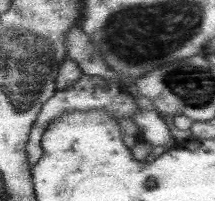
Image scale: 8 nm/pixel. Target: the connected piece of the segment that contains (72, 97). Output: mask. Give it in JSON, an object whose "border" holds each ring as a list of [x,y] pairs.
{"border":[[[83,75],[74,85],[71,85],[68,89],[58,90],[53,99],[50,99],[45,103],[45,106],[40,110],[39,118],[33,125],[33,130],[30,133],[29,142],[29,162],[35,166],[39,160],[42,159],[44,155],[43,138],[44,134],[47,132],[49,125],[64,112],[67,111],[107,111],[113,113],[120,122],[120,125],[124,130],[124,141],[129,145],[129,148],[137,146],[139,142],[143,141],[141,137],[142,130],[140,126],[134,121],[134,114],[139,110],[139,106],[135,104],[135,98],[133,96],[127,96],[125,92],[121,92],[121,88],[107,82],[107,80],[101,78],[100,76]]]}

